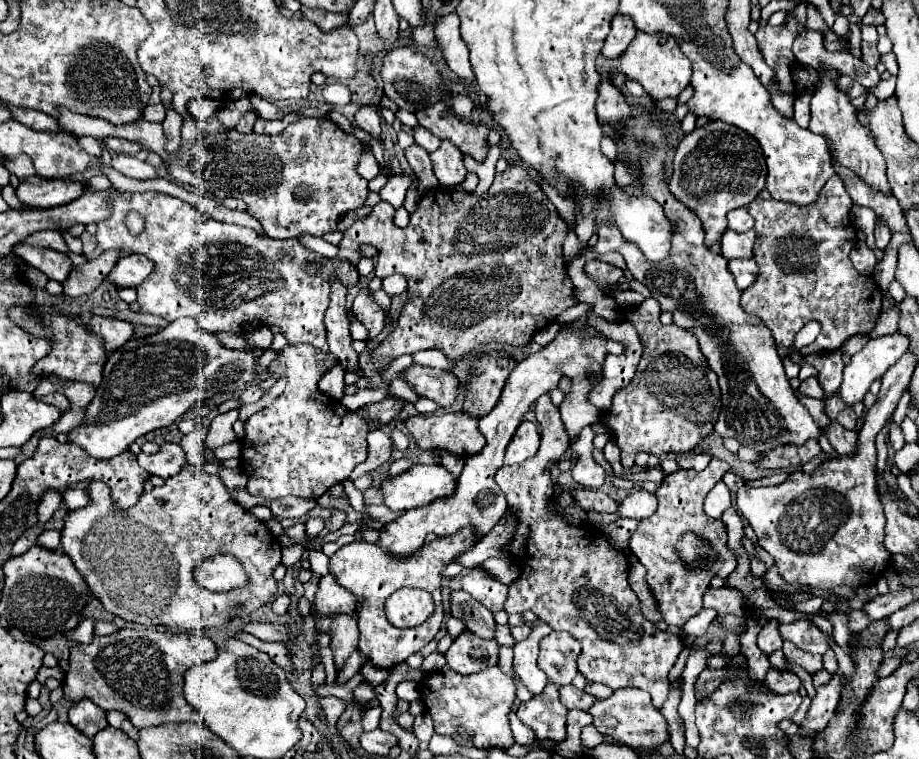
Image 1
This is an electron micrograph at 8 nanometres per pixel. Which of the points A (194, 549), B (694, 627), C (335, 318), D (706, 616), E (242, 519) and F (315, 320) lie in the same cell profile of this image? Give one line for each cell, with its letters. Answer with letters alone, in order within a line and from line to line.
A E
B D
C
F

